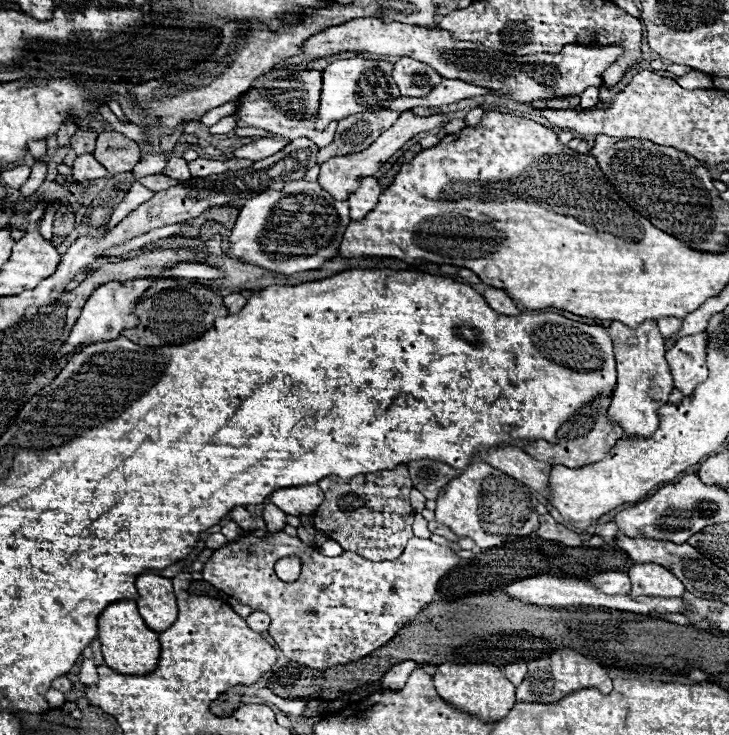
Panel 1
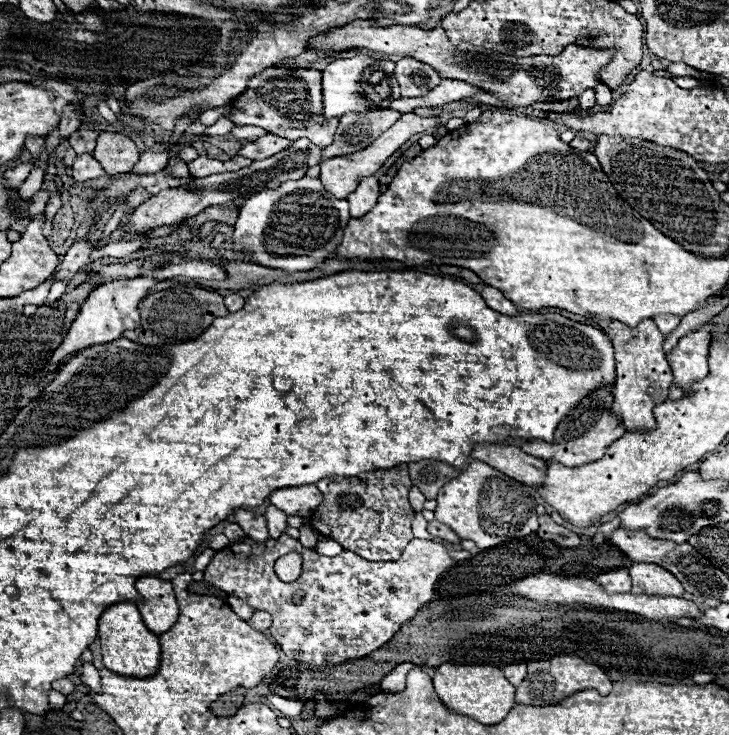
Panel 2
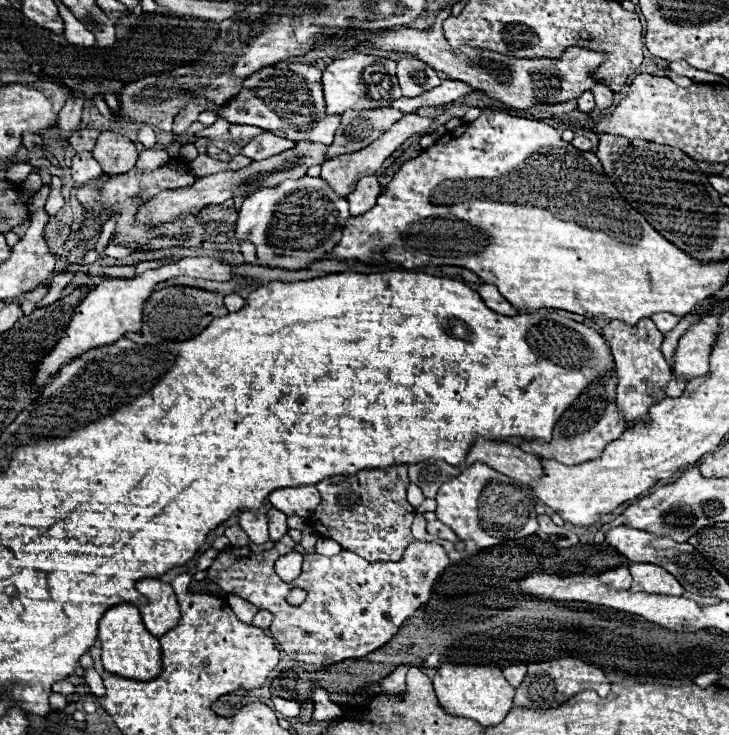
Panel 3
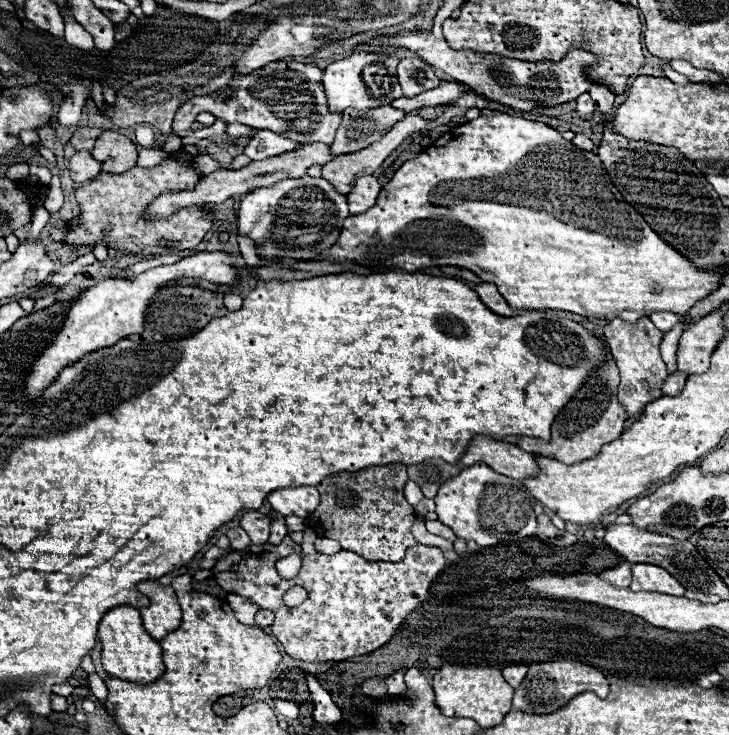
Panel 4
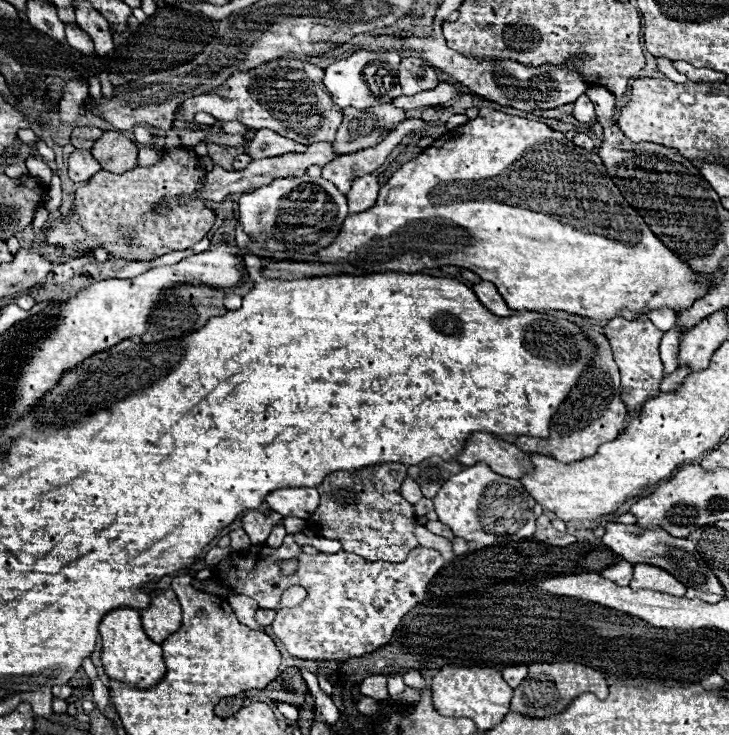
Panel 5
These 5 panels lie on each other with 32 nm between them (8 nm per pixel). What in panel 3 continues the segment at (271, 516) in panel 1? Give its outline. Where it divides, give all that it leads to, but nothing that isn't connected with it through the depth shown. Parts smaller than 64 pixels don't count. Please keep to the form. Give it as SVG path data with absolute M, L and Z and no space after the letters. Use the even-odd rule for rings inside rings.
M270 508L270 510L268 510L268 518L270 518L270 540L272 540L272 542L278 542L278 540L286 534L286 530L288 530L288 526L286 526L286 516L284 516L282 512Z

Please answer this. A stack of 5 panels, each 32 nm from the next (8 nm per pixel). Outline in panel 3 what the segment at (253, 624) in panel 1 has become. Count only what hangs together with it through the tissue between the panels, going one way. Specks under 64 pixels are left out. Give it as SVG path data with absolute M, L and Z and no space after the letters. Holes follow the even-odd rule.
M258 610L256 612L256 616L254 616L254 620L252 620L252 626L256 626L256 628L268 628L270 624L272 624L272 614L268 612L268 610Z

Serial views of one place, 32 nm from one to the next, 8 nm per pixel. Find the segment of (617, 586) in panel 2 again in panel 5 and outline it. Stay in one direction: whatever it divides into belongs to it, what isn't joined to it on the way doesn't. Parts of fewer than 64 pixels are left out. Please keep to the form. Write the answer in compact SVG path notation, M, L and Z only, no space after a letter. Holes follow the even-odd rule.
M622 560L618 564L612 564L612 566L604 568L600 574L604 578L608 578L610 582L618 584L618 586L628 586L630 584L630 578L632 578L632 564L626 562L626 560Z

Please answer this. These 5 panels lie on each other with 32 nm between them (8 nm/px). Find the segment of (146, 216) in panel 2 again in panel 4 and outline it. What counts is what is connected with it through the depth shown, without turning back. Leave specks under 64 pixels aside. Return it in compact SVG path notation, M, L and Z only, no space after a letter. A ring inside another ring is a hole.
M322 142L302 144L300 150L292 150L292 152L286 152L286 154L280 154L280 156L272 156L272 158L266 158L266 160L254 160L254 162L250 162L242 170L216 170L216 172L204 176L202 182L198 182L198 188L194 188L190 192L162 194L160 198L156 198L150 204L146 214L152 216L152 218L166 218L166 216L174 214L178 208L186 208L186 206L192 206L192 204L206 204L206 202L220 204L220 202L224 202L224 200L228 200L232 196L244 196L250 190L256 190L256 188L262 188L262 186L272 186L274 182L284 180L284 178L300 178L300 176L306 174L306 170L310 166L314 166L314 164L324 166L332 158L334 156L330 154L330 146L328 144L322 144Z

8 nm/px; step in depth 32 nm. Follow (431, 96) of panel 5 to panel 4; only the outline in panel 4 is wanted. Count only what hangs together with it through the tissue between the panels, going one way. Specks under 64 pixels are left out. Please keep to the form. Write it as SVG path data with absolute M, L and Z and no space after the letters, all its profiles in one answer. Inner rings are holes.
M440 82L438 88L426 90L426 92L418 94L418 96L412 96L412 98L402 96L402 98L394 100L392 106L400 108L404 112L410 112L410 110L418 110L418 108L424 108L424 106L440 106L440 104L454 102L466 92L468 92L468 88L458 84L458 82Z

